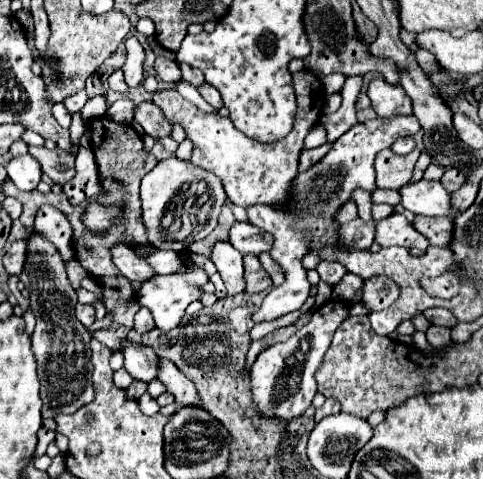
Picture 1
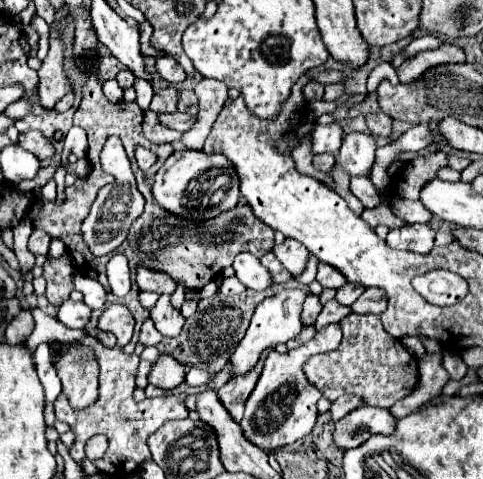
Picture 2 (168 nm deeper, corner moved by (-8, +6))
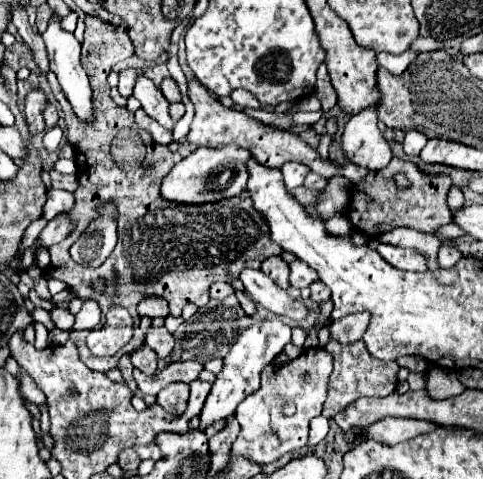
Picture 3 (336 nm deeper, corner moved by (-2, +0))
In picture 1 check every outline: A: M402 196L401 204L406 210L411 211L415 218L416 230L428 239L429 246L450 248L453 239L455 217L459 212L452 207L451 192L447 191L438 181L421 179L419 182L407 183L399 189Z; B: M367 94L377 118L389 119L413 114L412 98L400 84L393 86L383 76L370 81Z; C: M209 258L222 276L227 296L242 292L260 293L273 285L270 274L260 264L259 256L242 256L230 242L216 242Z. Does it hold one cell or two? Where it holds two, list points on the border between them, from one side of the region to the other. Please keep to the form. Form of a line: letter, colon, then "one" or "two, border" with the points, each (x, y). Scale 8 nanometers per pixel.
A: two, border (416, 216), (435, 217), (454, 218)
B: one
C: two, border (243, 256), (244, 274), (245, 291)

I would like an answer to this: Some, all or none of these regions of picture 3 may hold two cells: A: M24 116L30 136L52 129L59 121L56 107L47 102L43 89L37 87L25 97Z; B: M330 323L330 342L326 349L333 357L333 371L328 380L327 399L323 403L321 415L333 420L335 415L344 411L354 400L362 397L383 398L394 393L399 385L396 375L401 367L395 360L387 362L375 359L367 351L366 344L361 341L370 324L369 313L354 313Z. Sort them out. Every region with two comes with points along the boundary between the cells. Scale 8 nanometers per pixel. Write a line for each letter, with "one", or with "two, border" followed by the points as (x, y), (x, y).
A: two, border (49, 104), (42, 110), (42, 120), (46, 129)
B: two, border (330, 340), (333, 339), (342, 344), (360, 341)

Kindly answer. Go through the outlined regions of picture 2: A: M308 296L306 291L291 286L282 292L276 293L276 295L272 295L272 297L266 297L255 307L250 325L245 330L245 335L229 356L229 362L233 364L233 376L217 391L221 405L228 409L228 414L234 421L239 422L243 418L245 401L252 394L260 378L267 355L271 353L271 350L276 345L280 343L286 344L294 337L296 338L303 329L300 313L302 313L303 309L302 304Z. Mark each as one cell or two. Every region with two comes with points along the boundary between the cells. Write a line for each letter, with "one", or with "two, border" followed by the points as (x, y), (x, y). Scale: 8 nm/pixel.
A: two, border (271, 349), (269, 347), (265, 348), (249, 371), (233, 376)

